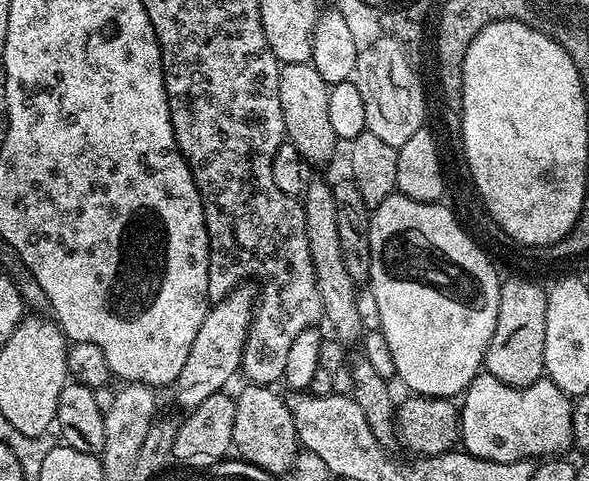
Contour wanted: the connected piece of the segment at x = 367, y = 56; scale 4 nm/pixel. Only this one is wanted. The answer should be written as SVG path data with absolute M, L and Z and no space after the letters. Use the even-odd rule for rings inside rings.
M382 36L375 44L358 50L357 63L351 81L363 99L367 116L365 128L375 132L392 146L402 146L415 136L427 122L427 87L415 65L414 59L396 38ZM413 65L415 67L413 67Z

